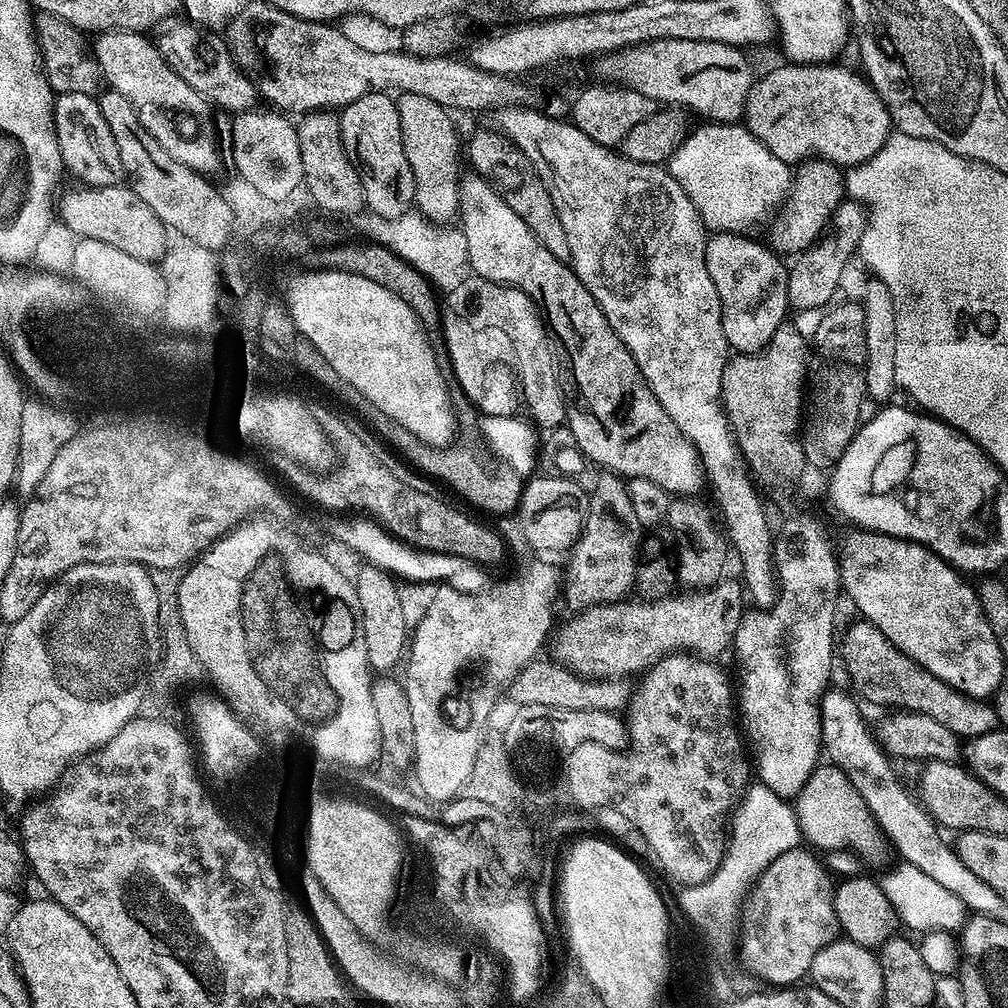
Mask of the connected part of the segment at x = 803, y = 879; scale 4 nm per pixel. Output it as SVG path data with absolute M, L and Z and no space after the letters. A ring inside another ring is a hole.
M792 846L778 858L770 862L766 871L760 873L759 879L754 884L751 893L752 909L747 909L742 923L739 925L738 952L740 948L740 960L744 968L752 976L765 980L768 986L792 986L809 975L812 971L814 954L822 950L822 946L837 939L840 932L840 924L836 921L832 906L832 893L834 880L829 869L823 863L820 864L811 856L807 847Z

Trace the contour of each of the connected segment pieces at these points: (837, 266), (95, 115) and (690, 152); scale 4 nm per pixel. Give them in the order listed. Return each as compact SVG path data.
M852 198L845 199L833 212L820 239L795 257L796 265L788 268L788 302L793 309L824 308L837 299L840 279L852 256L854 260L857 255L864 228L868 225L868 215L863 203Z
M62 93L55 97L52 106L52 121L56 127L58 150L67 175L77 176L84 186L101 184L123 185L126 177L122 166L122 154L118 154L118 142L106 126L106 118L100 113L100 101L86 93Z
M715 122L701 123L701 128L696 128L692 133L685 135L676 145L676 149L666 161L668 173L672 175L678 182L678 186L682 186L682 190L686 190L686 194L690 198L690 202L694 202L694 206L698 210L698 214L702 218L705 229L711 230L713 233L717 232L739 232L741 234L747 233L748 228L752 228L755 224L760 224L763 220L768 220L774 213L783 205L788 198L788 193L792 190L794 183L794 172L787 164L783 164L778 158L774 158L774 154L770 154L770 150L766 150L766 146L761 140L756 137L743 123L733 122L731 124L717 124Z

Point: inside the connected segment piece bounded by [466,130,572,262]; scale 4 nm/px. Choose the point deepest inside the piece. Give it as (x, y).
(512, 175)

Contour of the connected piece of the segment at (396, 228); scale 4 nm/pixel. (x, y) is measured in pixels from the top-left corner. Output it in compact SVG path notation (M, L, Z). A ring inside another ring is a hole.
M418 210L407 212L398 218L384 218L382 215L365 211L351 217L350 224L363 235L361 236L363 239L386 246L392 253L410 262L428 280L431 280L437 289L445 293L452 292L470 275L470 262L463 231L435 225L425 219Z

